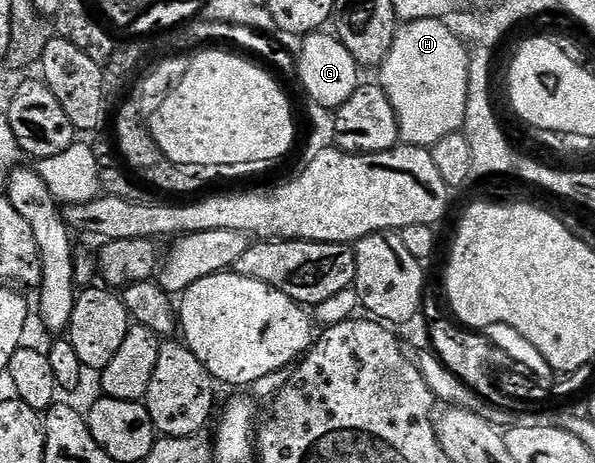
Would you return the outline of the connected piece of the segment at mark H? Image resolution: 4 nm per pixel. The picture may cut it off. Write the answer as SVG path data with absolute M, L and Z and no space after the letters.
M439 17L409 20L397 25L392 46L378 68L378 84L395 110L399 139L405 145L430 148L440 138L463 129L468 62L465 44L444 27Z

